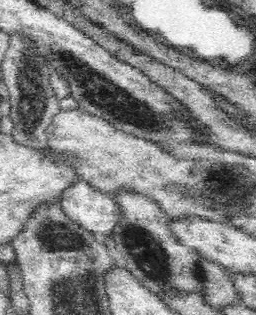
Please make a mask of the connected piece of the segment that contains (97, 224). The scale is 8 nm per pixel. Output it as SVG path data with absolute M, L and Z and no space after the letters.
M76 179L60 193L59 206L66 217L95 236L107 236L116 223L116 204L110 193Z

